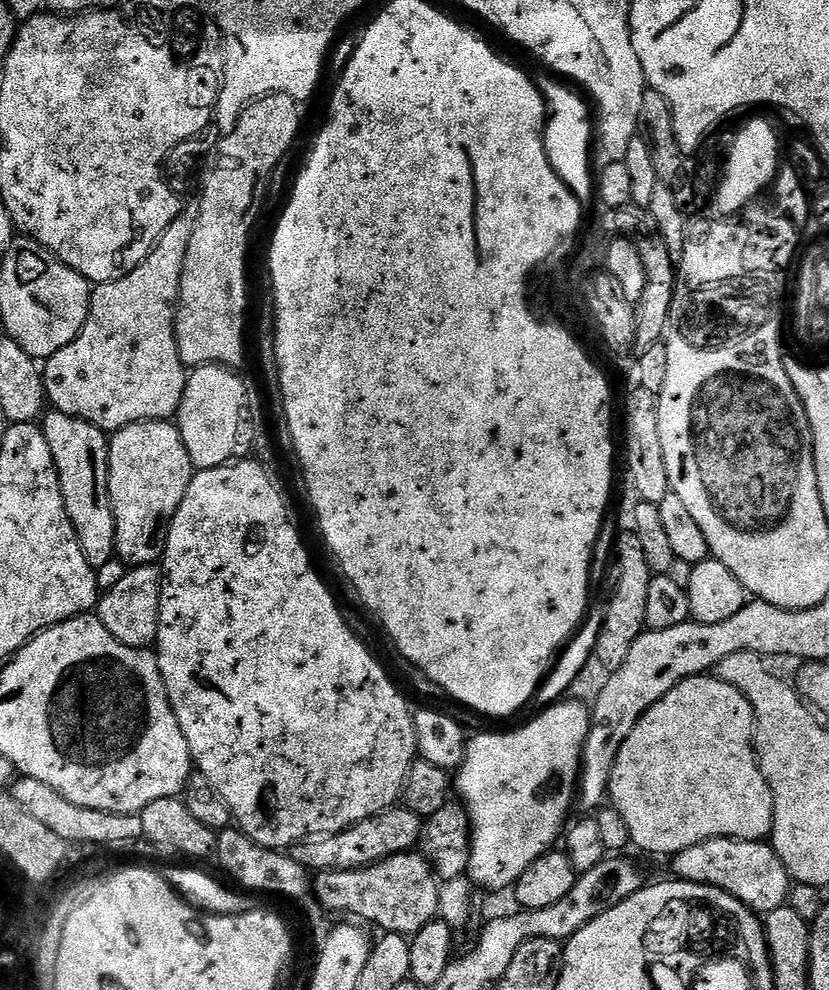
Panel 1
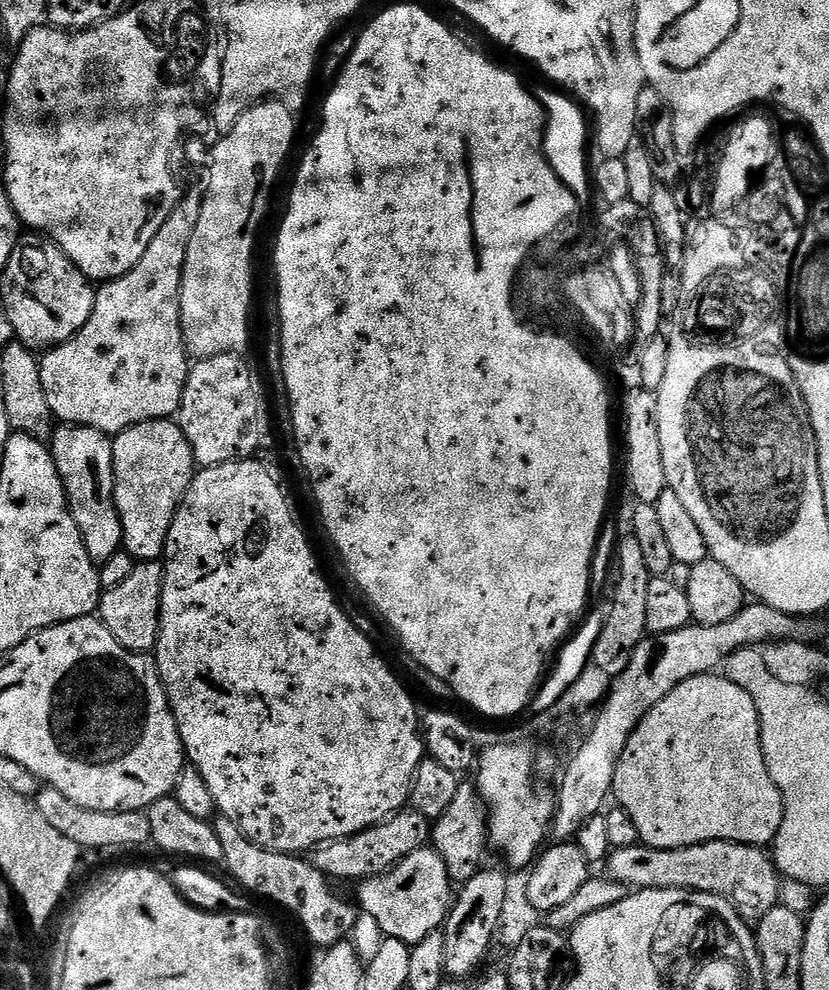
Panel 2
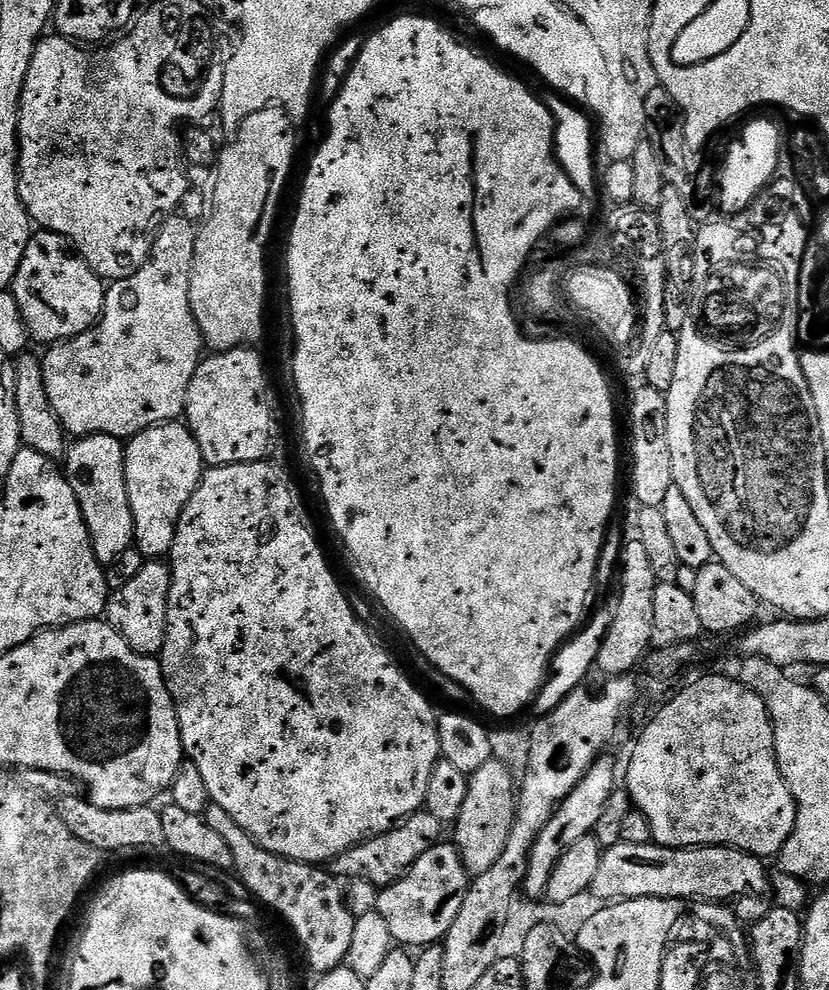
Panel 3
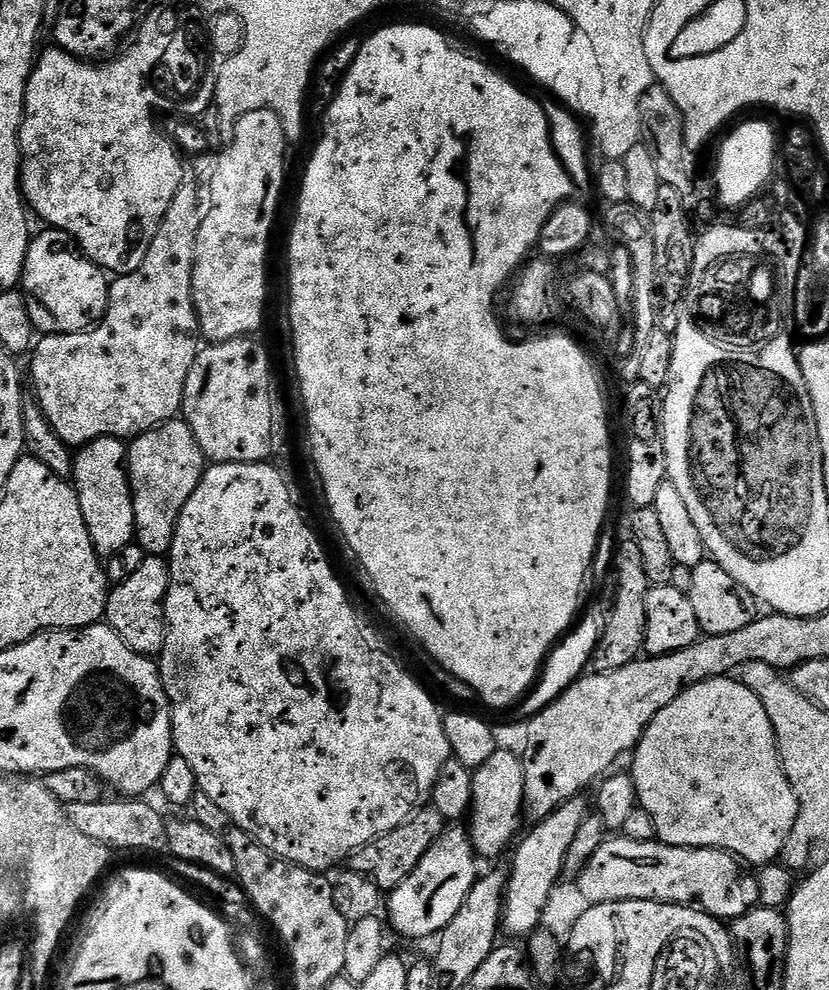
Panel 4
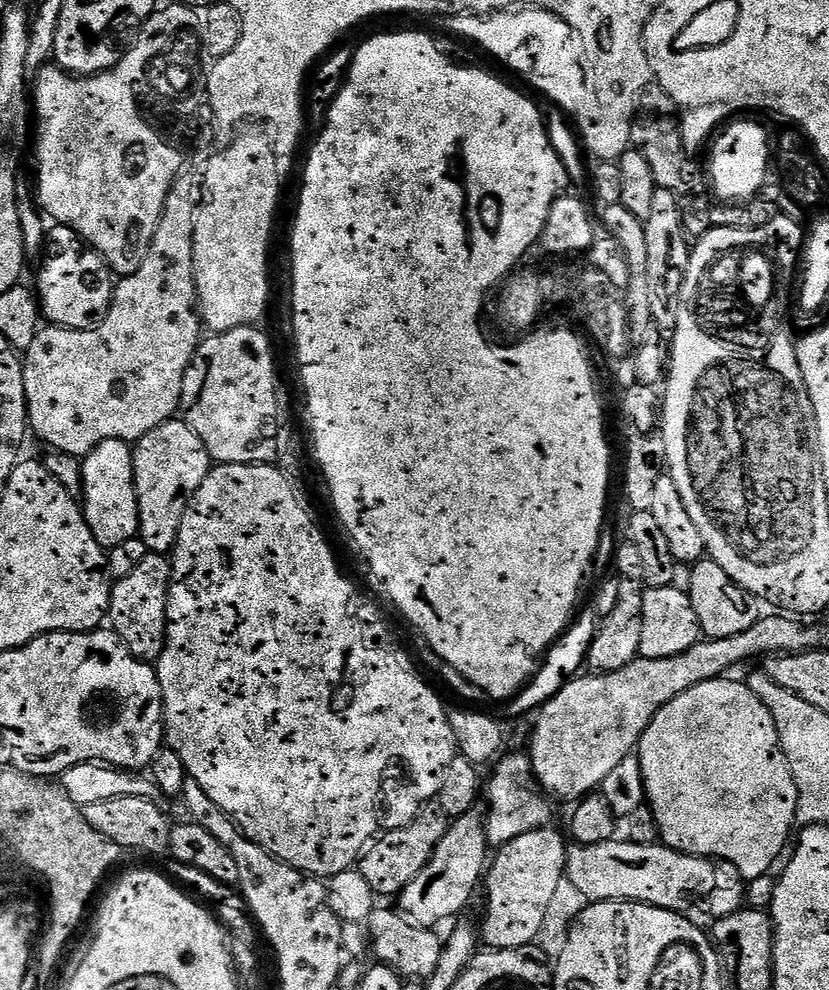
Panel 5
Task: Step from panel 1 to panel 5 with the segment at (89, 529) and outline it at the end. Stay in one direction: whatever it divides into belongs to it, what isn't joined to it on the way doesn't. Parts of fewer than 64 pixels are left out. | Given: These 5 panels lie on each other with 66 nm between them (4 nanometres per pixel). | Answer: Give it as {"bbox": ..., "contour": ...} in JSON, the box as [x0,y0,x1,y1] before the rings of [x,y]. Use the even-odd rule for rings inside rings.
{"bbox":[80,440,140,550],"contour":[[[107,440],[94,446],[94,450],[83,457],[80,465],[84,483],[82,511],[94,538],[106,550],[119,546],[122,542],[130,542],[130,538],[137,536],[140,531],[133,451],[133,445],[129,441]]]}

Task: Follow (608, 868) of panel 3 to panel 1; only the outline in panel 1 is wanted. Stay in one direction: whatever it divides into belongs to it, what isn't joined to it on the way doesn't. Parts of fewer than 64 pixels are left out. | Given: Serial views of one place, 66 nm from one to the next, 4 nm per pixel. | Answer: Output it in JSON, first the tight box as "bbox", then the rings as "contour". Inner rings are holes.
{"bbox":[671,840,794,914],"contour":[[[707,840],[671,857],[671,875],[677,880],[714,886],[734,894],[751,912],[767,914],[789,903],[794,881],[771,843],[764,840]]]}

